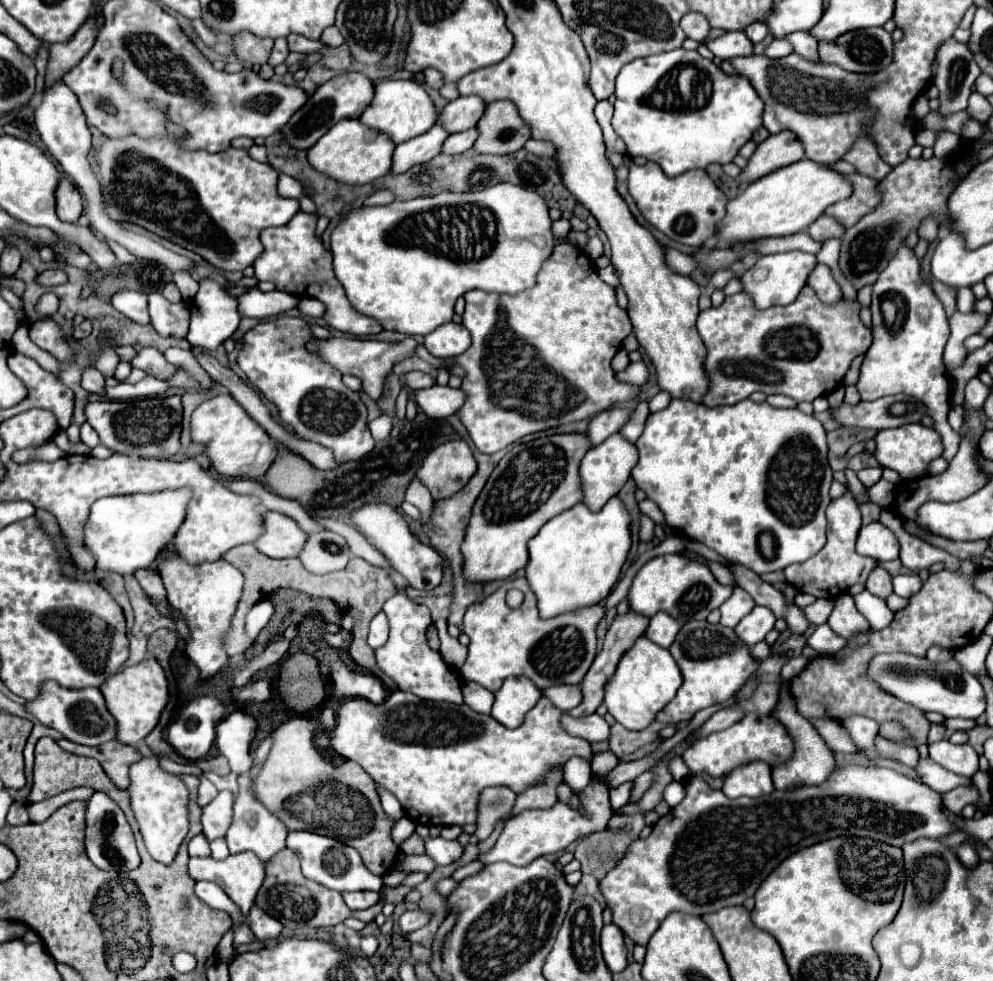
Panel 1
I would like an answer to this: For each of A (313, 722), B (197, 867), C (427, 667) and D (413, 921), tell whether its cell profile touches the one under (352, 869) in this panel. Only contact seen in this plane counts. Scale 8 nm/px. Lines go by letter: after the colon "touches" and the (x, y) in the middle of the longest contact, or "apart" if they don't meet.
A: touches (342, 842)
B: apart
C: apart
D: apart

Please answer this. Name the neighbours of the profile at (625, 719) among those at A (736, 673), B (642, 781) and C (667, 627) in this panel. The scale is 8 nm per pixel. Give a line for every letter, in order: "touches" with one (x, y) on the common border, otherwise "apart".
A: touches (679, 686)
B: apart
C: touches (655, 643)

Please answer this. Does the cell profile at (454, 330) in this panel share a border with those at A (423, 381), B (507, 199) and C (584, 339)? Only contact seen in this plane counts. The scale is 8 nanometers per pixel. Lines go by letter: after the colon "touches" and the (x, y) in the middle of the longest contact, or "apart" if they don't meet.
A: apart
B: touches (438, 327)
C: touches (470, 341)

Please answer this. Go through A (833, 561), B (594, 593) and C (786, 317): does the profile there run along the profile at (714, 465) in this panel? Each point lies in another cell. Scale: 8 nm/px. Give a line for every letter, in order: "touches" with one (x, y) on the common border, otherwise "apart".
A: touches (822, 547)
B: touches (601, 508)
C: touches (724, 404)

